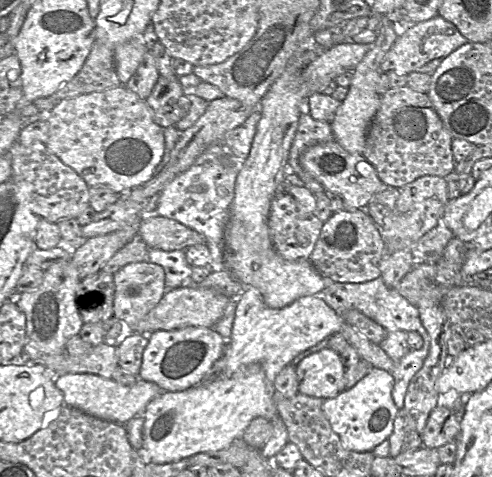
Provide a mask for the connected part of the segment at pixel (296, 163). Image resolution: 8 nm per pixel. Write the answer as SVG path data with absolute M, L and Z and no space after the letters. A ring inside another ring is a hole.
M306 102L303 104L299 116L298 126L293 138L288 157L289 169L295 173L304 186L315 196L315 193L325 192L326 189L306 172L300 164L302 153L310 146L334 140L330 123L319 121L311 117L306 109Z

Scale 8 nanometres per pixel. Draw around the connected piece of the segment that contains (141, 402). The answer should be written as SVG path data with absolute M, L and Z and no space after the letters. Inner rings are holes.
M89 373L56 375L54 381L56 387L63 395L66 406L76 408L91 416L120 424L126 424L137 414L144 412L148 403L164 392L157 384L140 378L132 386L124 386L113 379L105 379Z

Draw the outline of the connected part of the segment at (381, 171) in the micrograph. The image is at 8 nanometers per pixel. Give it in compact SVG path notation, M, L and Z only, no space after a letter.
M408 86L390 88L381 96L379 108L367 131L363 156L373 165L382 183L395 188L402 188L426 175L448 180L453 176L456 164L451 149L452 139L427 93L417 92Z

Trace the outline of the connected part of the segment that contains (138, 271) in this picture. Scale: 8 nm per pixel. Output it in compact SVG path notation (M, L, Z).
M149 261L141 263L130 263L122 267L113 274L114 278L114 300L113 300L113 317L122 320L127 329L137 324L161 301L165 287L164 269L157 264Z

